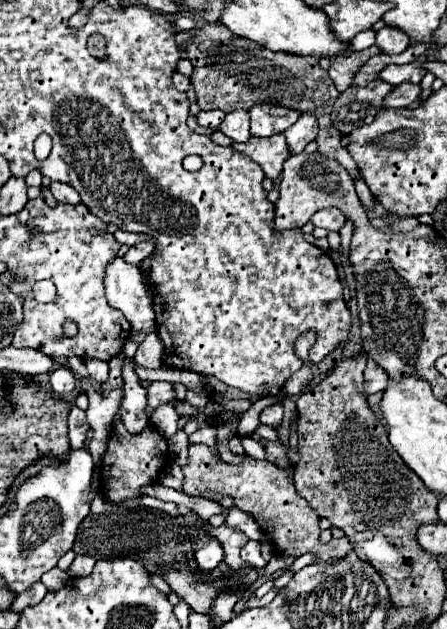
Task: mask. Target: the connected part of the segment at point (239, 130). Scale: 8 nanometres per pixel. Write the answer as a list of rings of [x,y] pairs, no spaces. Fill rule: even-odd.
[[[235,110],[235,112],[227,114],[223,124],[219,126],[219,130],[225,136],[233,138],[235,142],[247,142],[251,138],[251,134],[249,134],[249,112]]]

